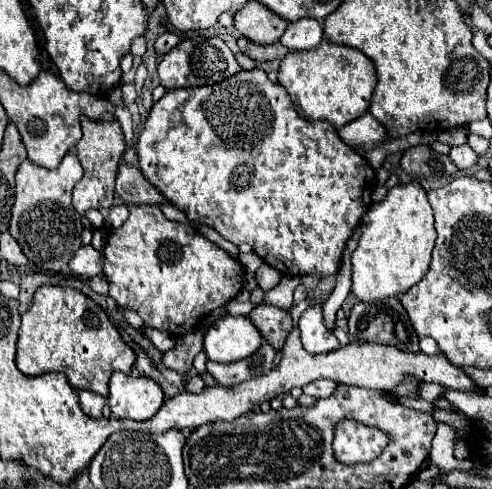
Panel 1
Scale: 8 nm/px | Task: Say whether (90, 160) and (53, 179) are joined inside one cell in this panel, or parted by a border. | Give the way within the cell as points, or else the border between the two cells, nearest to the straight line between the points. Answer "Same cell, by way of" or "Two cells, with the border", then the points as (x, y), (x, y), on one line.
Two cells, with the border (74, 149), (83, 167), (83, 177), (75, 184), (72, 191), (72, 203), (76, 213), (79, 214)

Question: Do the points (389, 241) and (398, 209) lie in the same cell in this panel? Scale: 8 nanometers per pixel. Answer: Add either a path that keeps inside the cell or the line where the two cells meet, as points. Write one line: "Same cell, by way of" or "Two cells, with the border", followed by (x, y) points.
Same cell, by way of (392, 231)

